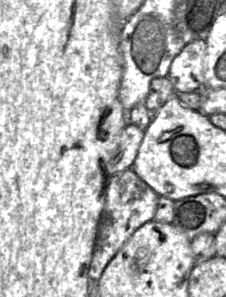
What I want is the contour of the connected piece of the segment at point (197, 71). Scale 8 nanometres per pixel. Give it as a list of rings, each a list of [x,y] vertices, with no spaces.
[[[195,40],[185,45],[173,59],[168,77],[176,93],[195,92],[203,88],[206,40]]]

